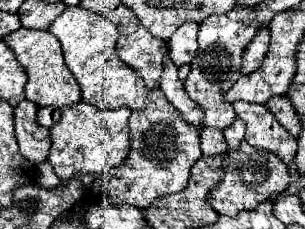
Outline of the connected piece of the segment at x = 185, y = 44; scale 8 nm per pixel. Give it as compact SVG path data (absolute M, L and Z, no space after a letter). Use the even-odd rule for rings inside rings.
M186 21L170 37L170 41L168 41L168 45L170 45L170 59L176 65L186 65L186 63L190 63L194 59L194 53L198 49L196 35L198 35L198 25L194 21Z

